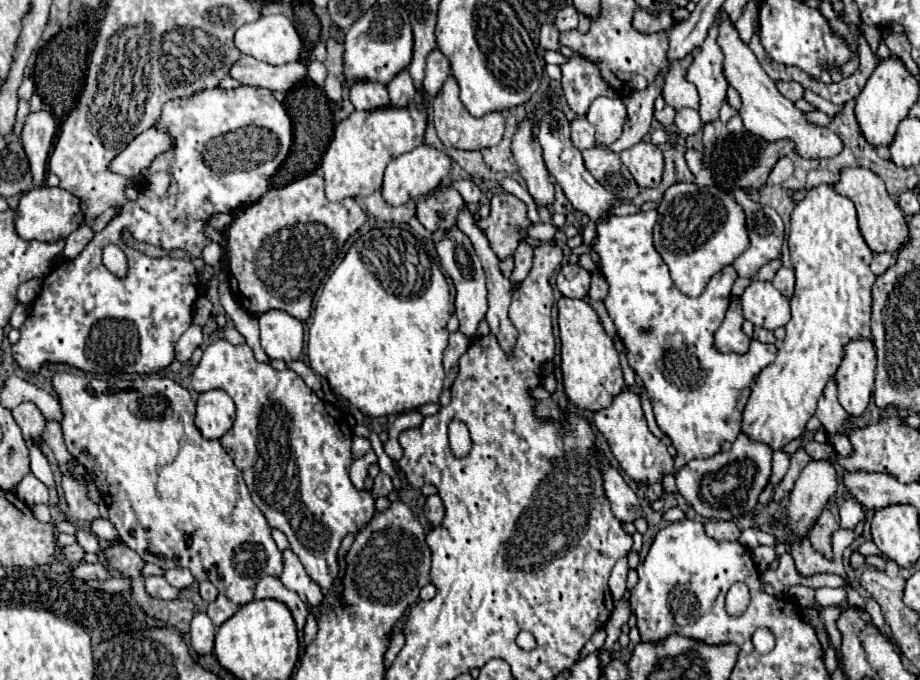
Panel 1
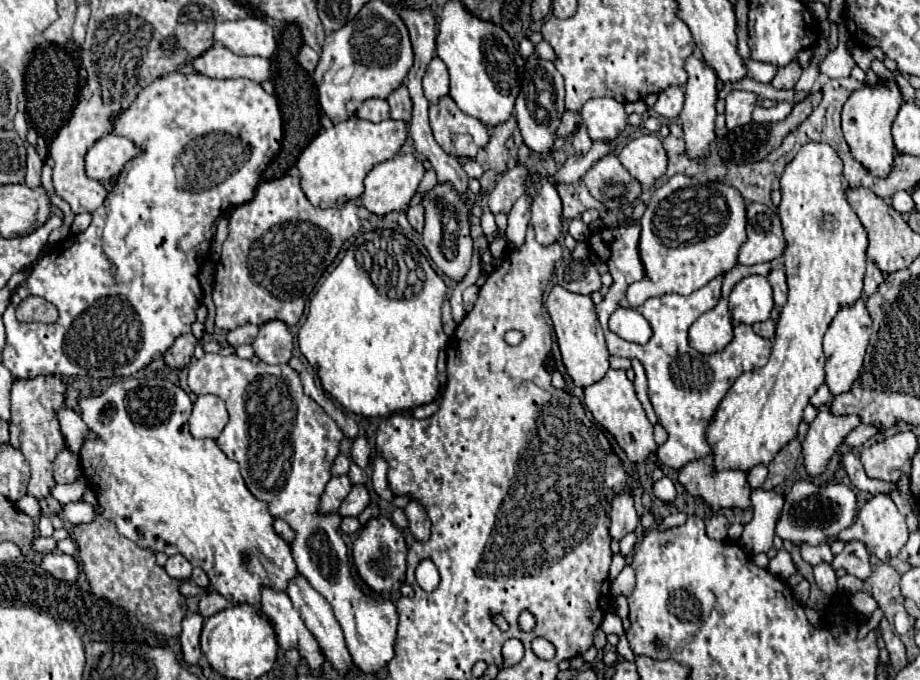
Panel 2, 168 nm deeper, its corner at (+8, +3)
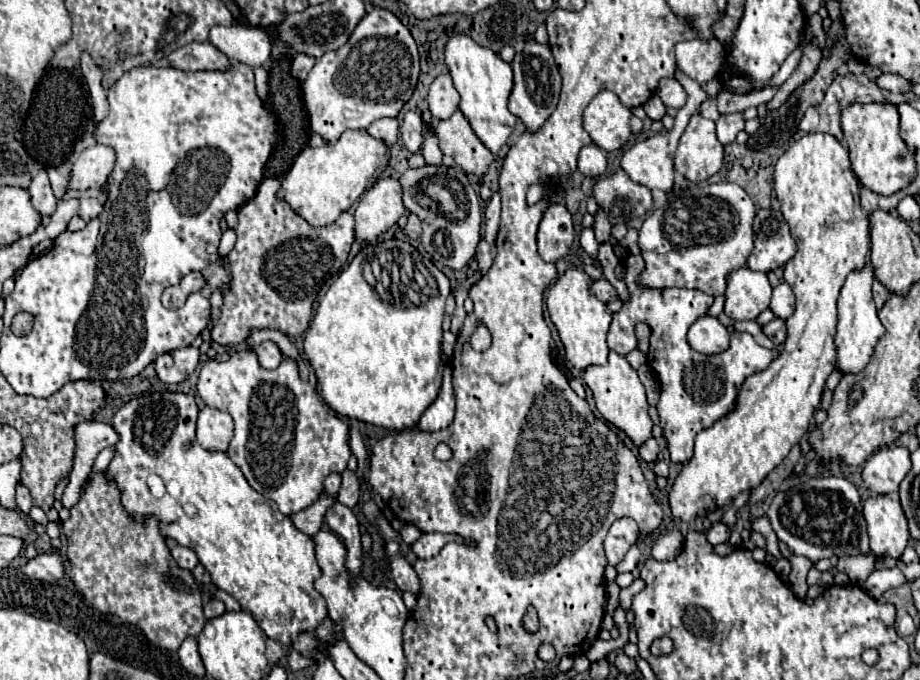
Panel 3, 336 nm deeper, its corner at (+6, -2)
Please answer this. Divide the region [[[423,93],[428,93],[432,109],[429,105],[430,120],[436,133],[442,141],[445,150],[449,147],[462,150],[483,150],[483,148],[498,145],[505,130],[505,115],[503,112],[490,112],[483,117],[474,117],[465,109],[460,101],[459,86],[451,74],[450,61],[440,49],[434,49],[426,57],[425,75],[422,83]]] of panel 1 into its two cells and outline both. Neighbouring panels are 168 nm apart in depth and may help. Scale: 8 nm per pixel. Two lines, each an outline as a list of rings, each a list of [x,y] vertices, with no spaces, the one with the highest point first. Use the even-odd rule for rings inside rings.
[[[434,49],[426,57],[425,75],[422,83],[424,95],[428,93],[430,100],[435,97],[449,75],[451,75],[451,67],[448,57],[440,49]]]
[[[452,74],[446,78],[440,92],[431,99],[430,103],[432,103],[432,109],[429,105],[430,120],[446,151],[449,147],[482,151],[483,148],[498,145],[503,138],[505,130],[505,115],[503,112],[490,112],[483,117],[470,115],[470,112],[465,109],[464,104],[460,101],[459,86]]]

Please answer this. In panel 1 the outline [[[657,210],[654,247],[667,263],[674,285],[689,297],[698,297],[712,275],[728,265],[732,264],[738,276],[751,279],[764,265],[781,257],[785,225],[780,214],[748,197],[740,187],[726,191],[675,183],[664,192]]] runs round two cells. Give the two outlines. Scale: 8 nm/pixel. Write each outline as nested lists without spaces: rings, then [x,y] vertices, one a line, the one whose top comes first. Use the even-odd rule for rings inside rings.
[[[675,183],[664,192],[657,210],[654,247],[667,263],[674,285],[684,295],[698,297],[712,275],[731,265],[749,247],[744,211],[724,189]]]
[[[740,187],[729,190],[728,192],[735,198],[738,205],[740,205],[744,211],[749,238],[748,249],[734,259],[732,267],[734,267],[734,270],[736,270],[738,276],[745,279],[751,279],[757,275],[758,271],[760,271],[764,265],[772,262],[773,259],[781,257],[780,254],[785,239],[785,225],[782,222],[780,214],[777,213],[776,210],[754,201],[753,198],[748,197],[748,195],[743,192]]]

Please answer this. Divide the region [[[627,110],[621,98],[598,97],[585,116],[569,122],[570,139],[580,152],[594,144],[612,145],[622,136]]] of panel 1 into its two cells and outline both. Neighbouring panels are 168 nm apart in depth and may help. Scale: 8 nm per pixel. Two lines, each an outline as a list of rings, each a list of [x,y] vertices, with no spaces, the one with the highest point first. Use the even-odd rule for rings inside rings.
[[[598,97],[588,108],[585,119],[595,129],[597,144],[609,146],[622,136],[627,122],[626,106],[621,98]]]
[[[578,116],[573,121],[570,121],[569,127],[570,139],[574,147],[577,147],[580,152],[584,151],[584,149],[592,148],[594,144],[597,144],[595,129],[588,123],[585,116]]]

